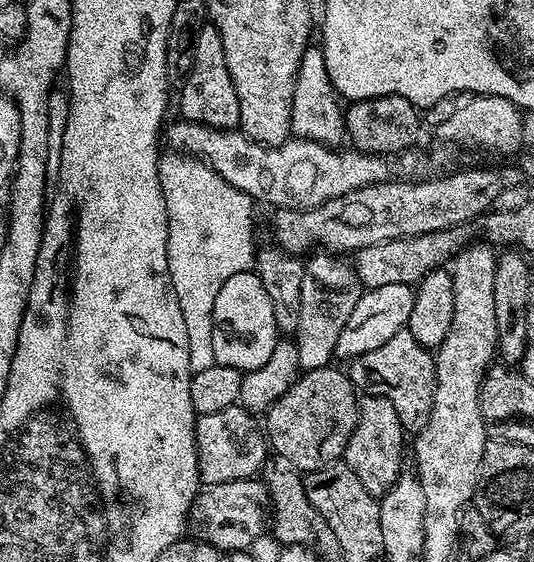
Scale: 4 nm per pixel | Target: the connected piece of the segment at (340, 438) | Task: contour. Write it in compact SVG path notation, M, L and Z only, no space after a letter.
M332 364L306 369L287 395L269 408L263 417L263 432L268 444L282 457L286 466L308 475L317 469L340 462L357 426L359 393L348 372L333 369Z

